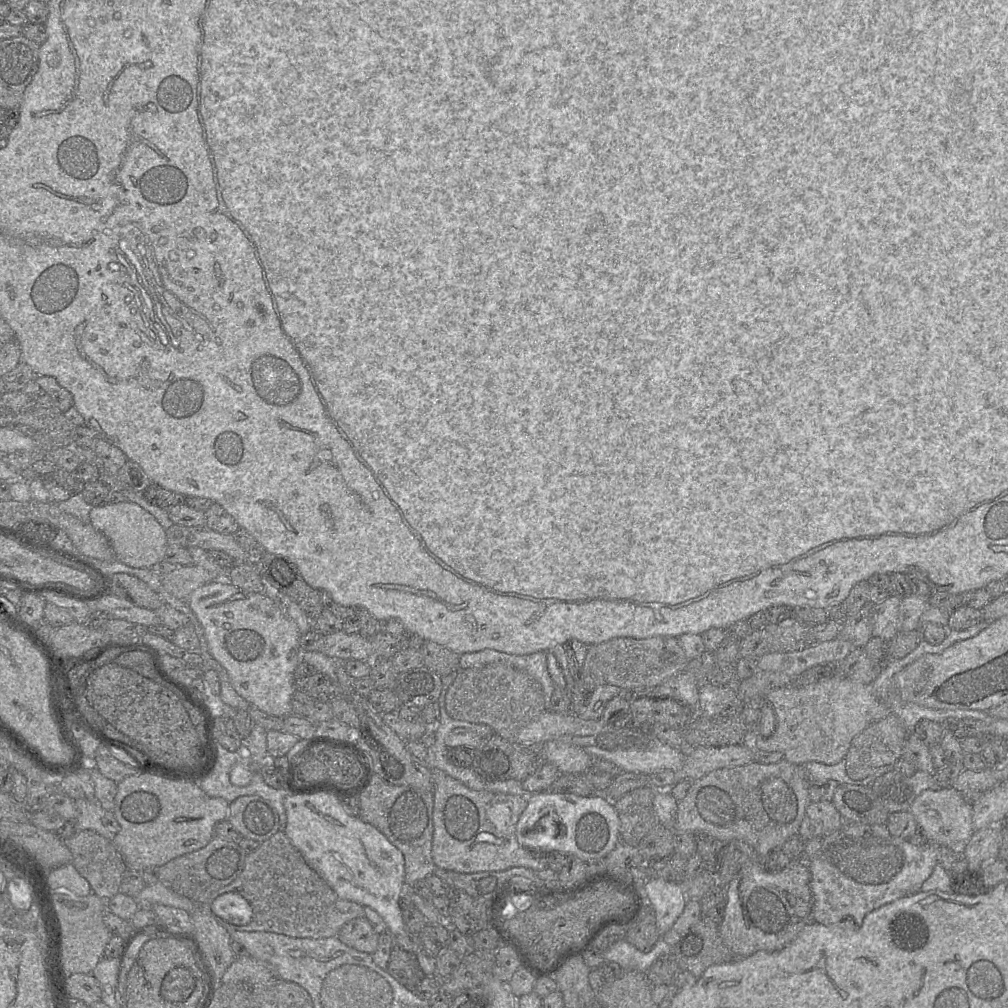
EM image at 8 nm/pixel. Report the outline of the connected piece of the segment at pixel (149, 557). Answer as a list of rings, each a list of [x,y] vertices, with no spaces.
[[[121,502],[92,507],[90,523],[108,539],[119,562],[133,568],[152,568],[163,561],[168,545],[166,530],[138,504]]]

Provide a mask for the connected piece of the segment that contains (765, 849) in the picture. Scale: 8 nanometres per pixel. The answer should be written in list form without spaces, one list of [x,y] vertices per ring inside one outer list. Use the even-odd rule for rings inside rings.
[[[782,760],[773,764],[751,762],[745,766],[723,768],[710,772],[698,780],[690,780],[687,795],[677,806],[674,832],[705,834],[721,841],[740,840],[751,845],[760,857],[770,853],[792,836],[799,834],[806,809],[811,803],[809,787],[811,779],[803,765]]]

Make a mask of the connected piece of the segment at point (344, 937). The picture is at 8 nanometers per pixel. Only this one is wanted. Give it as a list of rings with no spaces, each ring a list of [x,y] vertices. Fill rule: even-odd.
[[[360,917],[346,923],[337,938],[357,951],[372,955],[377,949],[379,934],[365,917]]]

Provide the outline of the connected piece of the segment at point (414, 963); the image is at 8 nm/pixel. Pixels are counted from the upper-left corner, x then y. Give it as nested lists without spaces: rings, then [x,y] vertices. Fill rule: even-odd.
[[[394,944],[386,972],[407,990],[414,992],[426,977],[422,971],[416,953],[401,949]]]

